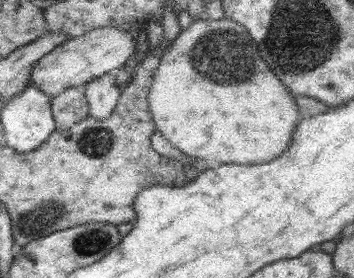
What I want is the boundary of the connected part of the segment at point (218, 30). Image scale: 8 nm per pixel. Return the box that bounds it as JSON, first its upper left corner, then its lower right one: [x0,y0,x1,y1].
[148,19,301,169]

